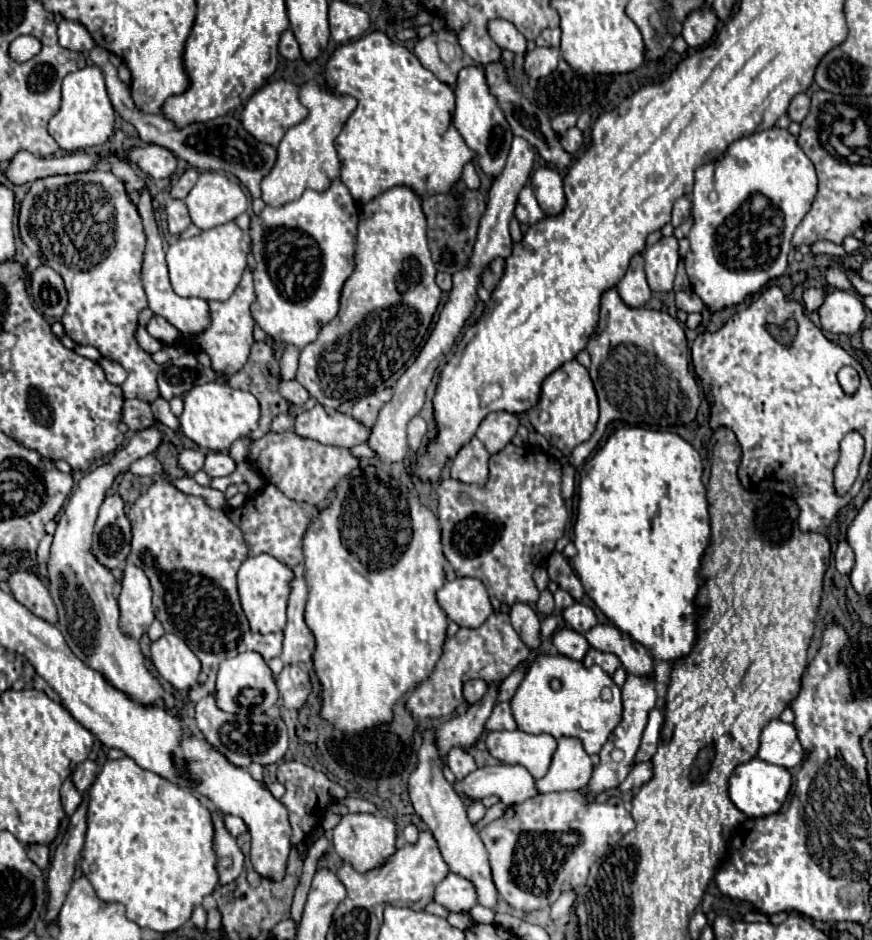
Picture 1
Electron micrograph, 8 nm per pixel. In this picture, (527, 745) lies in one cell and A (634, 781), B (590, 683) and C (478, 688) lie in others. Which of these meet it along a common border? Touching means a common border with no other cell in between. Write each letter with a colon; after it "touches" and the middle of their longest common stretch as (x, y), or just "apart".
A: apart
B: touches (538, 733)
C: apart

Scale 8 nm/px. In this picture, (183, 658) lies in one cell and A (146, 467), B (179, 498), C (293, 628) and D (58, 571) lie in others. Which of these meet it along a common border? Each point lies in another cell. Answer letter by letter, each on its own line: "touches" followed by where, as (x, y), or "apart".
A: apart
B: touches (188, 646)
C: apart
D: touches (160, 678)

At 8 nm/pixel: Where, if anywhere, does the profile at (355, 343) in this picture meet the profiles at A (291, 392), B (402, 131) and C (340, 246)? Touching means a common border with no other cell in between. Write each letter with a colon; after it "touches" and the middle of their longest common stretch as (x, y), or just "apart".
A: touches (303, 387)
B: touches (389, 189)
C: touches (345, 280)

